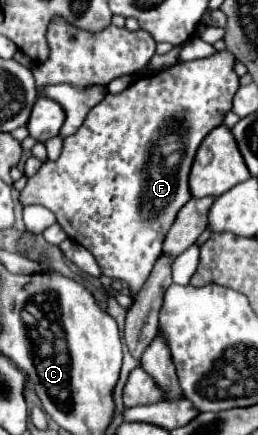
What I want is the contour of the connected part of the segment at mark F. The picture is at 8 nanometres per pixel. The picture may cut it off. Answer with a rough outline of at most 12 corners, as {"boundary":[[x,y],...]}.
{"boundary":[[229,50],[107,94],[19,194],[135,298]]}

